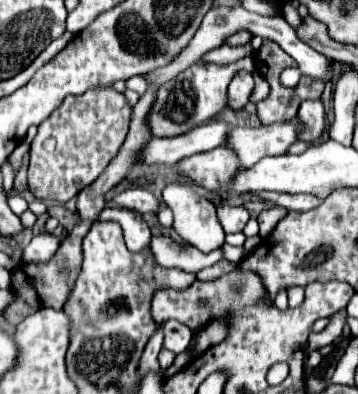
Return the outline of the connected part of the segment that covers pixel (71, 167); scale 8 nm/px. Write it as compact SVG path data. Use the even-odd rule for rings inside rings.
M94 87L82 95L70 95L38 125L30 149L28 185L36 199L66 203L88 183L94 183L126 139L132 107L114 87Z

